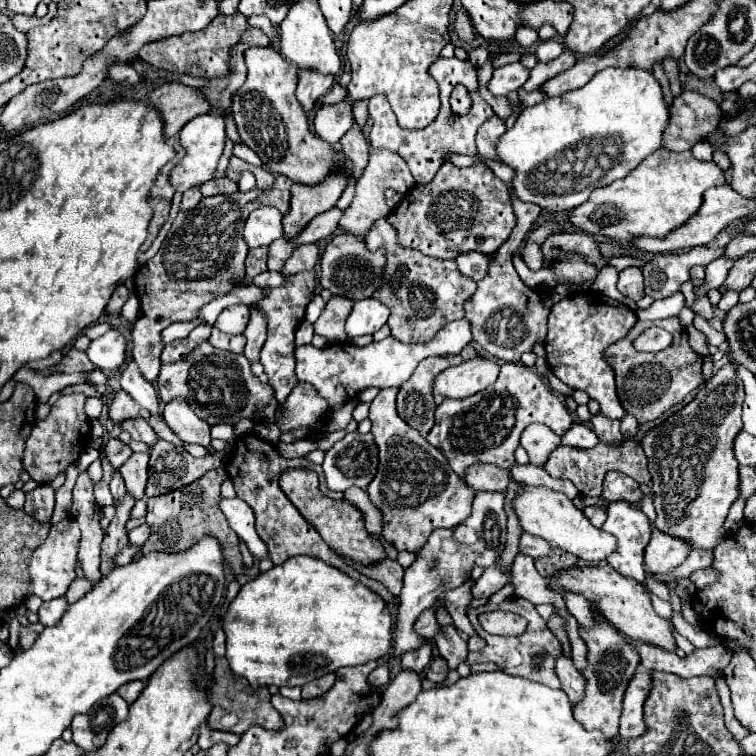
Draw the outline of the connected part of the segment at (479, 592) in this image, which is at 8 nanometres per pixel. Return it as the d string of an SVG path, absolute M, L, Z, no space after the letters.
M495 565L487 567L485 573L477 581L473 581L471 597L473 599L485 599L485 597L493 595L495 591L499 591L507 581L509 581L509 575L503 569L495 567Z

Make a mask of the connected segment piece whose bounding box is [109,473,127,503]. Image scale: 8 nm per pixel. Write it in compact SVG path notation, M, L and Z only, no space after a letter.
M115 473L115 475L113 475L113 479L111 479L109 487L111 487L111 495L113 495L115 503L117 503L119 499L123 499L123 495L127 493L127 491L125 491L125 485L123 485L123 477L121 477L119 473Z

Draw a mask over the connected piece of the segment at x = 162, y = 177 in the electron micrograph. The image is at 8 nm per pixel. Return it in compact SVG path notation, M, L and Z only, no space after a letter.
M177 144L175 150L176 155L174 158L159 171L159 175L157 175L157 179L155 179L153 187L151 187L151 197L159 197L159 199L163 199L163 201L171 201L171 199L173 199L173 191L171 191L171 185L167 183L167 177L169 177L171 169L173 169L183 158L183 155L185 155L185 150L180 145Z

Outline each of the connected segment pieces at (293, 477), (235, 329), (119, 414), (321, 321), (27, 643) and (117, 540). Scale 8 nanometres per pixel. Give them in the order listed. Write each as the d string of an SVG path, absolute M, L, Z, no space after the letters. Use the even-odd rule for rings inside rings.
M285 469L281 473L281 489L289 497L289 501L299 509L299 513L317 529L317 533L329 543L333 551L339 551L341 555L349 557L351 561L357 561L359 565L371 565L379 563L379 559L385 559L387 553L383 549L383 543L379 539L371 539L365 531L363 515L357 507L353 507L349 501L333 501L319 491L317 473L309 469Z
M231 305L221 311L221 315L215 321L215 327L219 327L223 333L235 335L243 333L249 321L249 307L247 305Z
M123 389L117 391L113 403L109 405L109 419L115 423L121 423L125 419L135 419L135 417L149 419L149 411L139 407Z
M331 297L325 305L325 311L321 313L321 317L317 319L317 323L313 325L315 333L323 335L329 339L329 343L339 343L339 341L345 341L347 335L345 335L345 319L347 315L351 313L355 301L347 299L347 297Z
M33 623L33 625L29 625L29 627L21 627L21 637L19 637L21 647L23 647L23 649L31 647L43 629L45 629L45 627L43 627L41 623Z
M127 493L125 499L119 505L115 505L117 515L111 521L109 529L105 531L103 545L101 545L101 575L107 575L107 571L115 569L115 555L119 551L123 551L123 547L129 545L127 533L125 533L125 523L129 521L129 511L131 511L133 503L135 503L135 499L131 499L131 495Z

